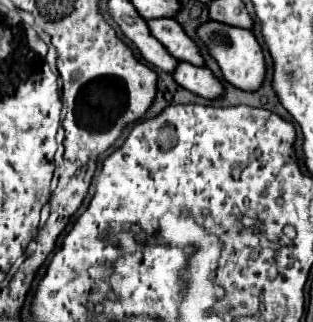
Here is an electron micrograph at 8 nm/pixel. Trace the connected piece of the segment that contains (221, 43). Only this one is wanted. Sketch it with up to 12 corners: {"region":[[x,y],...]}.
{"region":[[207,22],[197,34],[229,84],[257,92],[265,56],[249,30]]}

